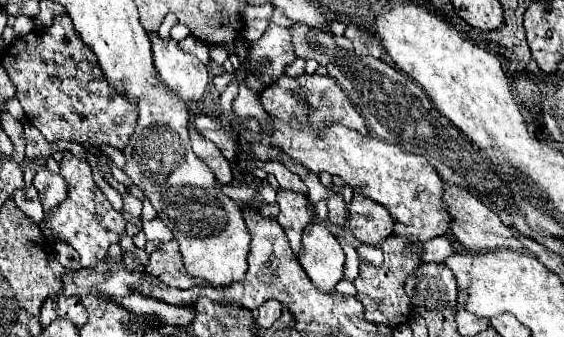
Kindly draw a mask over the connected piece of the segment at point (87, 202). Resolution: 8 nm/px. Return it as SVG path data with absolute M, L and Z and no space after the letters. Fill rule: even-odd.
M64 151L64 159L60 163L60 175L66 179L68 197L50 215L44 217L40 229L50 239L56 241L62 239L70 243L78 251L82 267L92 267L94 259L104 259L108 247L120 241L126 227L126 219L110 205L104 193L96 187L90 175L90 165L86 161L74 157L70 151Z

